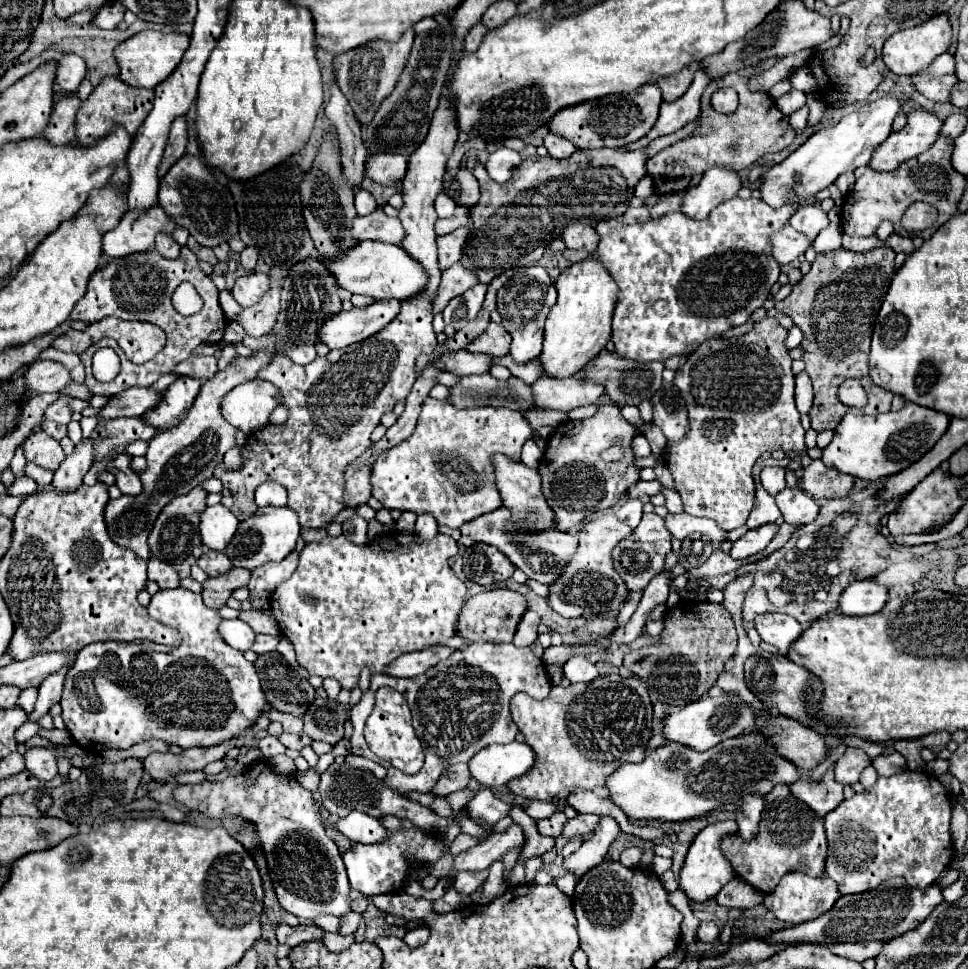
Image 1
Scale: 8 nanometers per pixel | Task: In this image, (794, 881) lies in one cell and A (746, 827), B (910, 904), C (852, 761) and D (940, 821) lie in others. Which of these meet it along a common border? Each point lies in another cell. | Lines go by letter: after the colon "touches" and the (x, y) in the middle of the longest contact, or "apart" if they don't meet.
A: apart
B: touches (819, 915)
C: apart
D: touches (835, 884)

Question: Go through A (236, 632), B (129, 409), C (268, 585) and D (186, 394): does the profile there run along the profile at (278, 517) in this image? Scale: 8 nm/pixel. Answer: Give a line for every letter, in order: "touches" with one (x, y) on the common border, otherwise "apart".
A: apart
B: apart
C: touches (272, 561)
D: apart

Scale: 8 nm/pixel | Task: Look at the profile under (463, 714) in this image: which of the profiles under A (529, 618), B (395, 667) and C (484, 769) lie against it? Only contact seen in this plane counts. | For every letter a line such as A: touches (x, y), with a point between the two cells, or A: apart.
A: touches (521, 646)
B: touches (422, 672)
C: touches (490, 744)

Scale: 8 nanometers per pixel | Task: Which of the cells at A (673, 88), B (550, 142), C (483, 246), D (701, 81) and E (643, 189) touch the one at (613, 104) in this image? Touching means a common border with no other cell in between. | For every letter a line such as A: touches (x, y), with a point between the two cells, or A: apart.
A: touches (660, 91)
B: touches (564, 138)
C: touches (600, 148)
D: touches (649, 129)
E: apart

